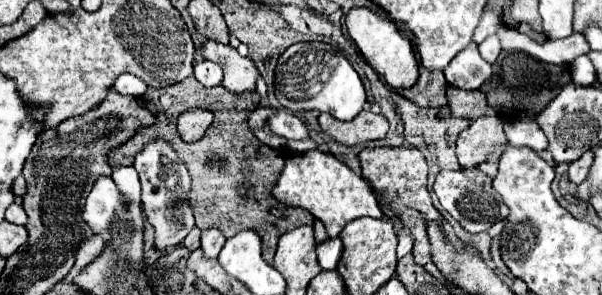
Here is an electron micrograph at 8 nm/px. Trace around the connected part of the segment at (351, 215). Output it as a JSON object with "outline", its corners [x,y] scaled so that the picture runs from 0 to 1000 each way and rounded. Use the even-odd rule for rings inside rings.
{"outline":[[[525,502],[508,515],[475,508],[475,563],[452,637],[452,664],[472,698],[505,705],[522,739],[535,746],[548,807],[561,807],[571,766],[591,739],[601,739],[601,732],[635,739],[635,712],[631,712],[631,692],[625,692],[618,631],[601,597],[585,583],[558,529],[532,515]]]}

